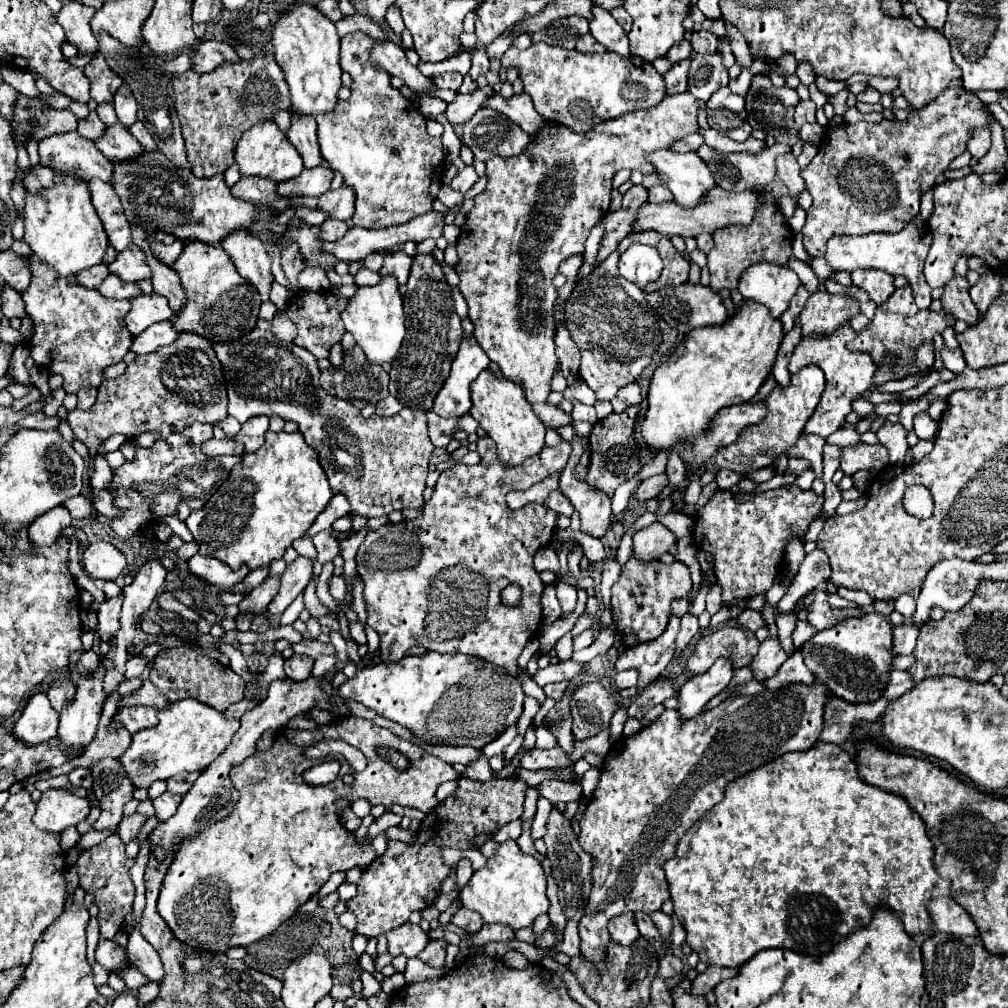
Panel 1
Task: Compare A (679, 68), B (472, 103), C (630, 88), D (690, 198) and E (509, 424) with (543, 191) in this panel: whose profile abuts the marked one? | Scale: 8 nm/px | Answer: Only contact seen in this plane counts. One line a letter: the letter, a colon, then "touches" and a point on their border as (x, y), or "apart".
A: touches (676, 94)
B: apart
C: touches (604, 121)
D: touches (650, 153)
E: touches (527, 400)

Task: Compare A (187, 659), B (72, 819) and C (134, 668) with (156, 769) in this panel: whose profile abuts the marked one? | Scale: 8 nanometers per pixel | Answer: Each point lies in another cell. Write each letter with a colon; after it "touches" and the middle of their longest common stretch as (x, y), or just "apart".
A: touches (199, 701)
B: apart
C: apart

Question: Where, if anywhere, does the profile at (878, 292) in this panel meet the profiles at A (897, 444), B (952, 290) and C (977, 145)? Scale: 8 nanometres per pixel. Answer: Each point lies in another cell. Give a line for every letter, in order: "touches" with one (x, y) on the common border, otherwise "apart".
A: apart
B: apart
C: apart

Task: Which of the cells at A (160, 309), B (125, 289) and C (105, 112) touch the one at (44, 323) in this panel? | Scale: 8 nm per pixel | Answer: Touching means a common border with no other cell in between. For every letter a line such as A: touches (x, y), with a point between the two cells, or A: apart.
A: touches (125, 316)
B: touches (110, 297)
C: apart

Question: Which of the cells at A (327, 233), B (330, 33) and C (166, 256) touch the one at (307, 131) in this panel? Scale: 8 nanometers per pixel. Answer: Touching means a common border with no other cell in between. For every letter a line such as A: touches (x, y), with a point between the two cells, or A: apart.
A: apart
B: touches (300, 115)
C: apart

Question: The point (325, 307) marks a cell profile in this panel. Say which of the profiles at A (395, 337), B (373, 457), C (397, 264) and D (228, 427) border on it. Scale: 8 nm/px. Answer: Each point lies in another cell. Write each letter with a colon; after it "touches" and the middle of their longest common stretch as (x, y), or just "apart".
A: touches (341, 316)
B: touches (306, 349)
C: apart
D: apart

